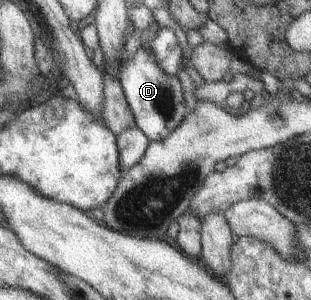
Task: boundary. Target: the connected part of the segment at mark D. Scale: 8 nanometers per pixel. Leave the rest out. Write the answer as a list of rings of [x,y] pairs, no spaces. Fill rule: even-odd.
[[[142,42],[134,53],[126,51],[120,58],[120,68],[116,72],[119,83],[124,90],[124,96],[128,100],[128,106],[134,116],[134,122],[152,142],[158,142],[166,138],[170,132],[174,132],[184,116],[188,116],[184,101],[184,93],[181,90],[180,79],[176,75],[168,76],[160,64],[156,62],[150,43]]]

